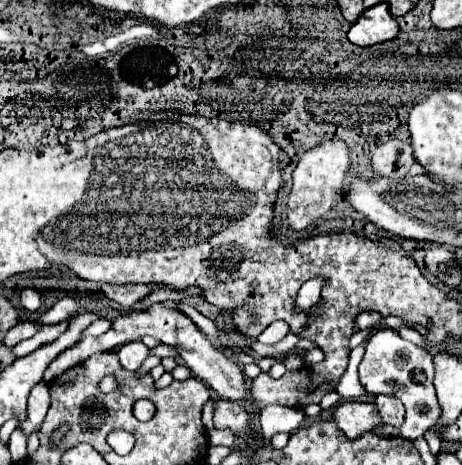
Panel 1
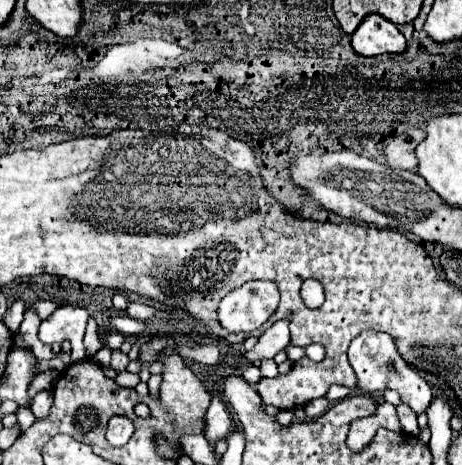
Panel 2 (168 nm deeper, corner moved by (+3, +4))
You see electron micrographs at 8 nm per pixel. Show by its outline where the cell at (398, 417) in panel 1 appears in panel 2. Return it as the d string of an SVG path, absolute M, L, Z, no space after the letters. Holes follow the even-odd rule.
M399 404L397 406L397 416L401 420L401 426L403 426L404 432L418 437L420 427L417 422L417 416L412 410L407 408L407 404Z

